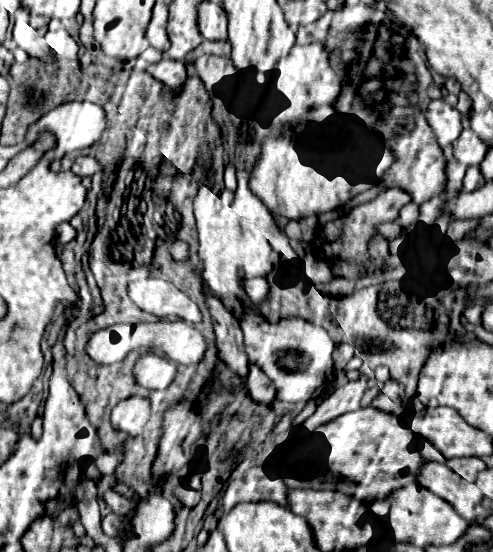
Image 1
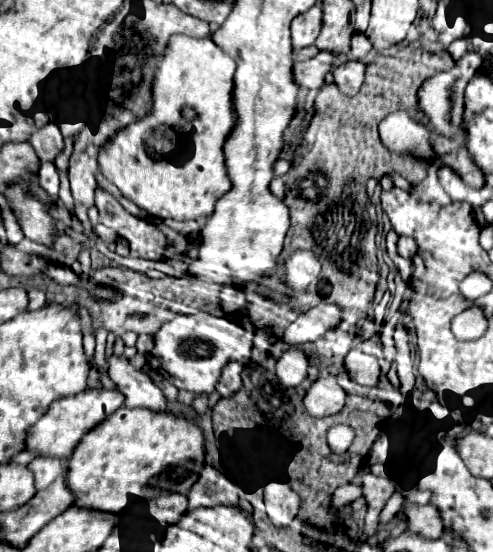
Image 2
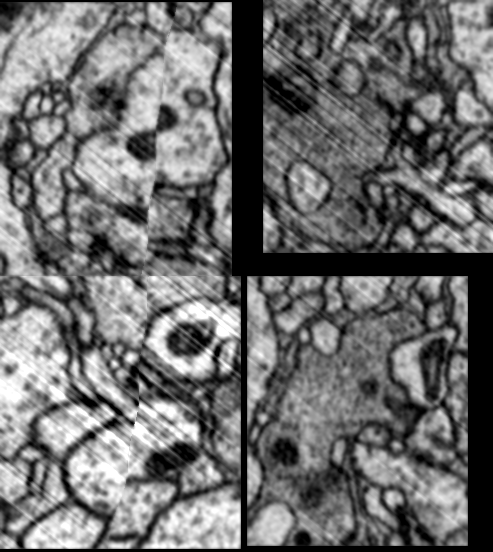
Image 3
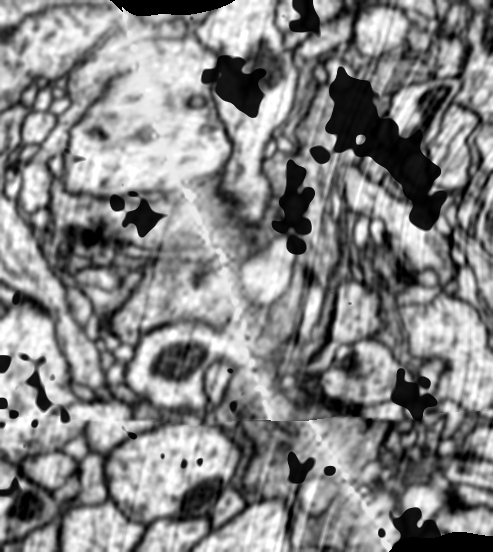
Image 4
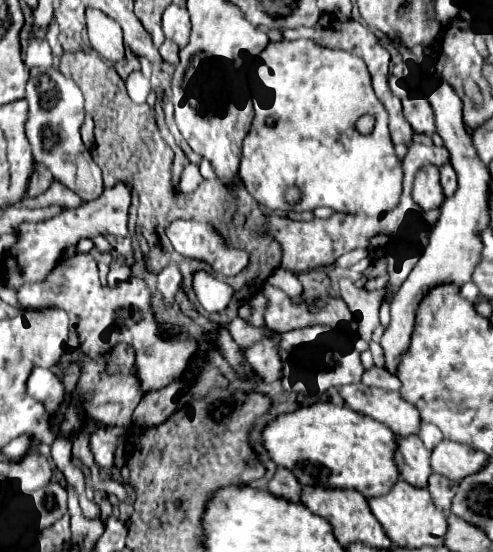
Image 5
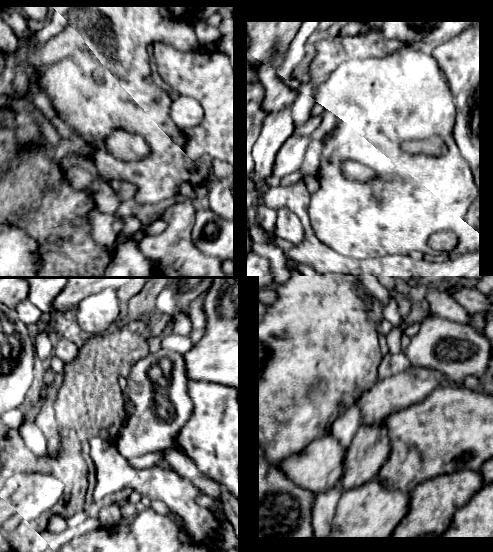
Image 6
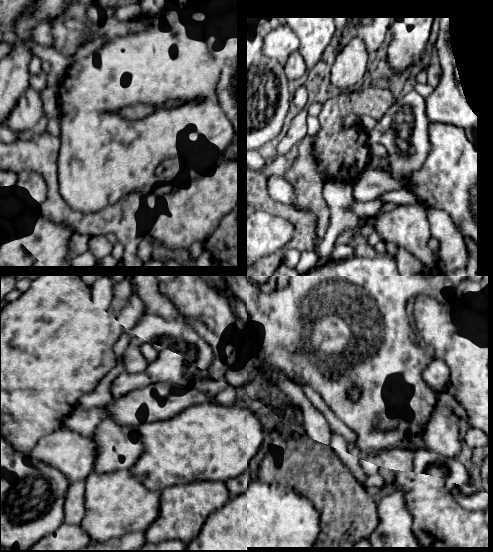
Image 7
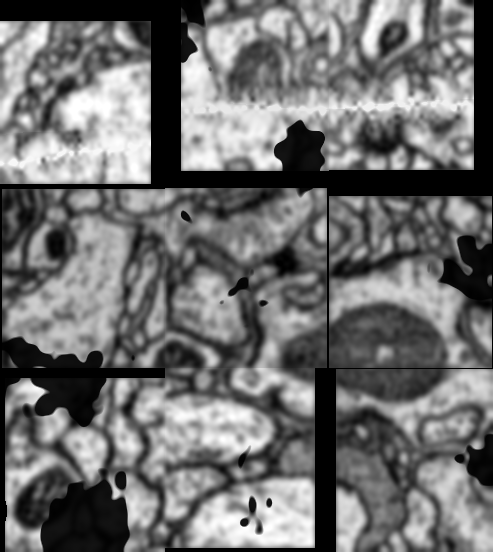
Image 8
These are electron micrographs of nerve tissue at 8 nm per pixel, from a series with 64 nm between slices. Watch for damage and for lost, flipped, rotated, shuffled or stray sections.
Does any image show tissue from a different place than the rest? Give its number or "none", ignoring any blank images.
none

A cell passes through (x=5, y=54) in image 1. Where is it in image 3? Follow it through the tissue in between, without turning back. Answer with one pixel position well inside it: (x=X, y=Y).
(x=419, y=365)

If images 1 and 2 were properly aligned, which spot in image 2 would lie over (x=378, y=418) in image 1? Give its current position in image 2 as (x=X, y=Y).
(x=105, y=423)

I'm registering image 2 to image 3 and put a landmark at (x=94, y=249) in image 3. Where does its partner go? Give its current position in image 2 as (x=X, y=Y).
(x=113, y=246)

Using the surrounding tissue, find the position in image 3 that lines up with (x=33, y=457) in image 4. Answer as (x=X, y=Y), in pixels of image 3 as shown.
(x=0, y=462)

